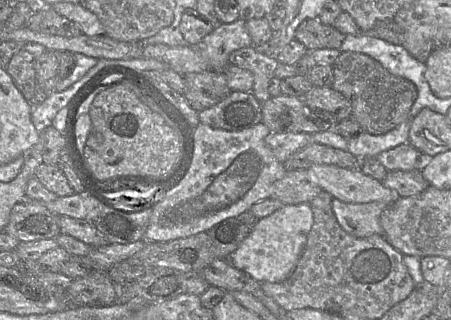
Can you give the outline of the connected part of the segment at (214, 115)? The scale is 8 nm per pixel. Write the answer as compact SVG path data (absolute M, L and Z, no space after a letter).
M231 91L217 104L199 111L198 118L213 128L238 131L262 122L261 104L252 92Z

